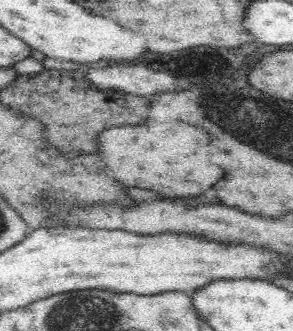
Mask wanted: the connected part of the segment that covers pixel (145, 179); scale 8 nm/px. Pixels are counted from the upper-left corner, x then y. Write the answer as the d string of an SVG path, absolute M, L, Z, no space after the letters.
M148 111L142 124L109 128L97 136L101 158L113 172L115 180L127 186L153 190L163 196L191 196L205 192L223 178L223 168L219 164L225 154L211 146L207 132L185 122L171 124L166 117L161 124L151 122L155 120L149 120Z

